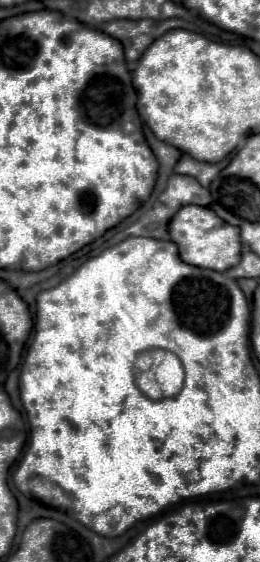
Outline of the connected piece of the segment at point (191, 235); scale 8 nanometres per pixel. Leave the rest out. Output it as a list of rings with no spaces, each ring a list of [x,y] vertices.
[[[194,204],[182,206],[170,222],[170,240],[178,244],[182,260],[186,260],[186,264],[194,264],[198,268],[224,272],[240,262],[242,246],[240,246],[238,228],[226,224],[220,216],[216,216],[216,212],[212,208],[194,206]]]

